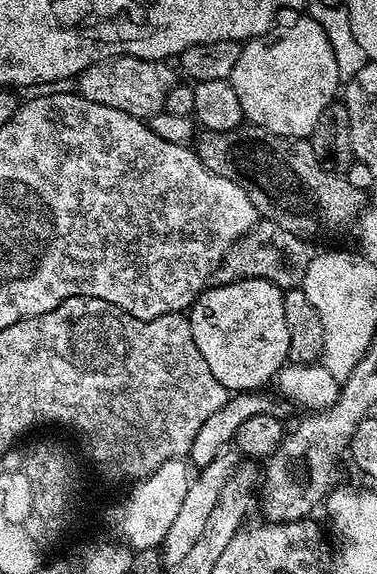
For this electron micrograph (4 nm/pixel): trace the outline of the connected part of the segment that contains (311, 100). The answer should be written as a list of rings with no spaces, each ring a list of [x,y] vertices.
[[[300,16],[293,25],[281,24],[269,29],[262,37],[243,42],[230,80],[238,95],[238,103],[242,103],[245,122],[279,137],[308,139],[311,138],[322,111],[326,111],[326,107],[337,96],[342,78],[338,75],[338,59],[334,59],[334,47],[330,47],[326,31],[322,31],[313,17]]]

